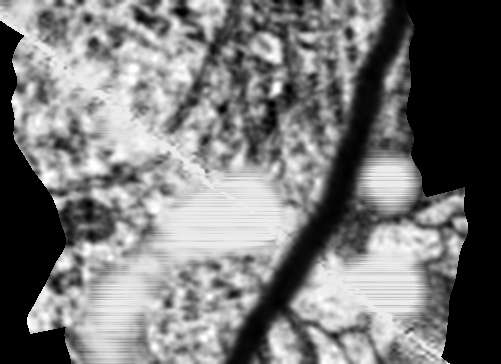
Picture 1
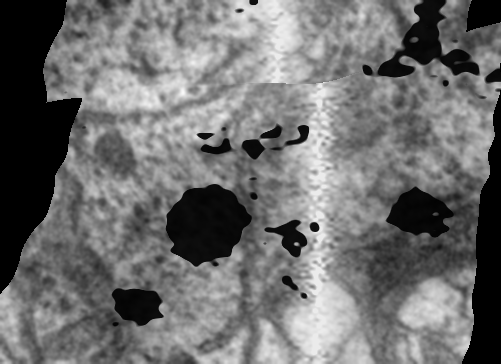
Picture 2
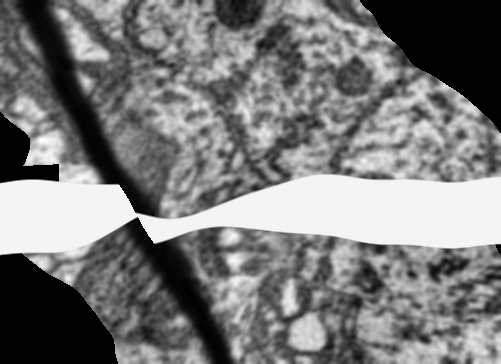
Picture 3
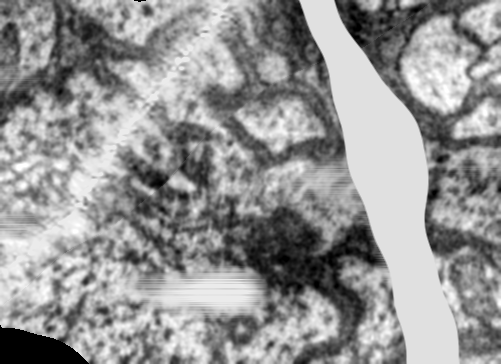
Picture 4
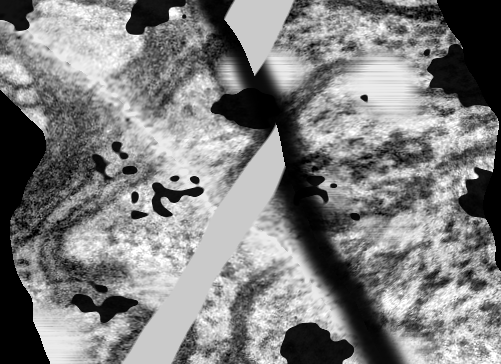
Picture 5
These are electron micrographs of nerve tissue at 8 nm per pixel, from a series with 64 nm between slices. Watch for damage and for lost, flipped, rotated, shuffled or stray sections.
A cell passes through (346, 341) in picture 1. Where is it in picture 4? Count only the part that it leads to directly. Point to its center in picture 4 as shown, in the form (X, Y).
(496, 57)

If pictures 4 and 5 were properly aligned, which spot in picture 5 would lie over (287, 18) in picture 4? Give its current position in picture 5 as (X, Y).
(70, 169)

